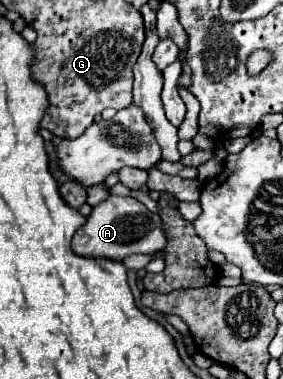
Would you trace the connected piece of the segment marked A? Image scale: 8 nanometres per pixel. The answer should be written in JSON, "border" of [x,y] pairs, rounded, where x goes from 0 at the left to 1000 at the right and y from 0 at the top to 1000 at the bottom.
{"border":[[[389,515],[375,530],[339,541],[304,578],[297,599],[254,631],[254,662],[269,673],[332,678],[332,683],[396,683],[431,689],[445,673],[509,668],[544,673],[587,646],[587,625],[565,594],[565,573],[523,557],[495,530],[466,520]]]}

